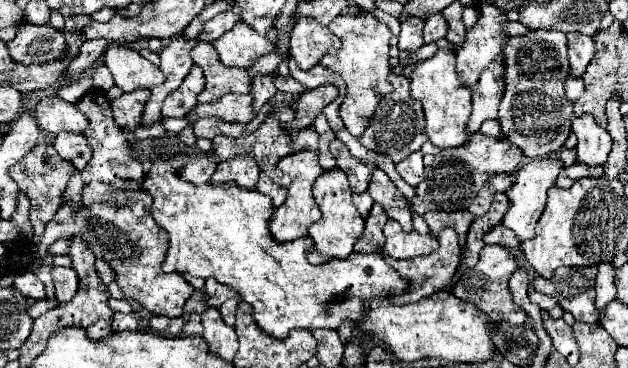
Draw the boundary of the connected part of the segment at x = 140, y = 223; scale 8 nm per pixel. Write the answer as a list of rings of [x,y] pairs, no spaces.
[[[141,190],[121,194],[111,192],[111,200],[101,200],[101,204],[91,204],[91,208],[83,208],[81,200],[77,200],[73,206],[73,202],[63,196],[63,204],[57,208],[53,220],[45,226],[39,242],[35,242],[35,252],[43,256],[55,238],[67,240],[79,236],[85,244],[89,244],[97,258],[103,258],[111,266],[115,272],[115,282],[127,298],[137,300],[155,316],[177,318],[183,312],[183,304],[191,296],[193,286],[189,286],[181,274],[165,274],[161,270],[169,238],[167,232],[163,232],[163,228],[159,228],[151,218],[147,206],[151,206],[151,196]]]

